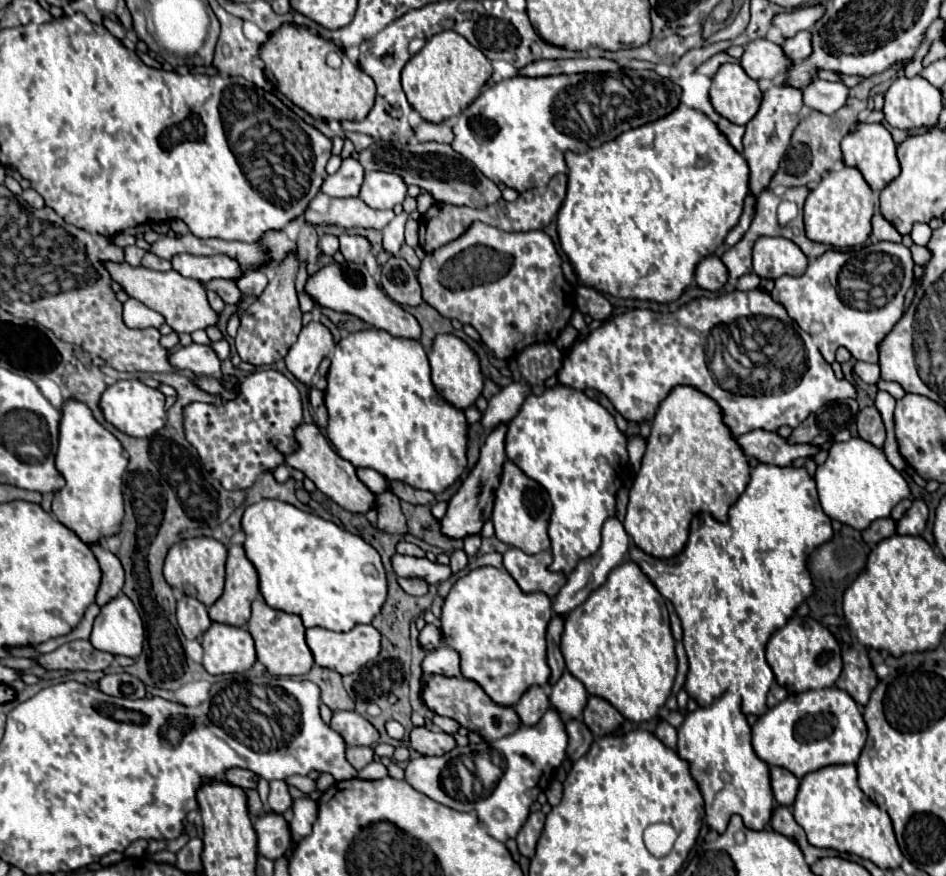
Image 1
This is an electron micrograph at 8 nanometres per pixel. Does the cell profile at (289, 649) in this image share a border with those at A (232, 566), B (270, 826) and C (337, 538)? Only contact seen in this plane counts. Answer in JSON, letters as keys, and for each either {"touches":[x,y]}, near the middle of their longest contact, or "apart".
{"A":{"touches":[251,610]},"B":"apart","C":{"touches":[283,610]}}

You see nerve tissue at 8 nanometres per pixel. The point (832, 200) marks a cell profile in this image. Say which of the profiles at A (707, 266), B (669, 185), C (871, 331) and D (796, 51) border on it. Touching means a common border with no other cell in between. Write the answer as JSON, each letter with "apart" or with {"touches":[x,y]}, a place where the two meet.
{"A":"apart","B":"apart","C":{"touches":[850,248]},"D":"apart"}

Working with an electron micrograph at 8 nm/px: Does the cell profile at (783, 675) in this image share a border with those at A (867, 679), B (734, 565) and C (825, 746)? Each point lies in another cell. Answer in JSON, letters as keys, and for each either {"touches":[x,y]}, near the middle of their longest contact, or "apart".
{"A":{"touches":[841,668]},"B":{"touches":[766,645]},"C":{"touches":[810,689]}}

